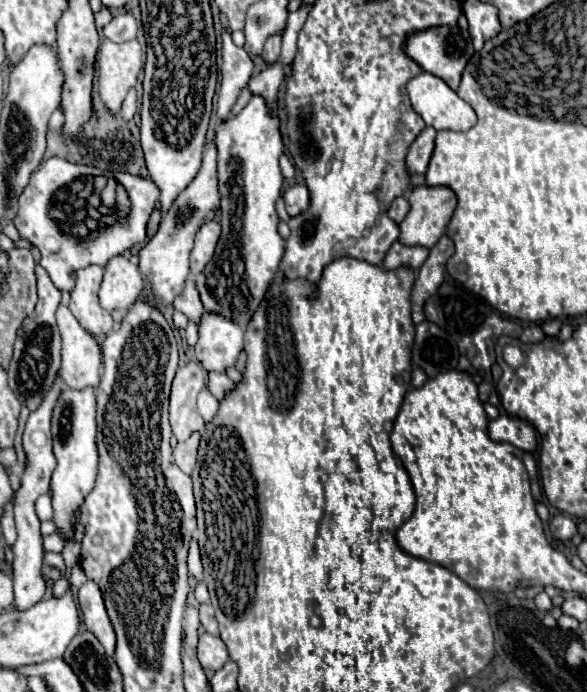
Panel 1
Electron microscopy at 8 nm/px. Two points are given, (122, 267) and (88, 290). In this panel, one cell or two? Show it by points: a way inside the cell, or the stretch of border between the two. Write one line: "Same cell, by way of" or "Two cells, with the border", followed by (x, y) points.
Two cells, with the border (105, 267), (103, 280), (98, 292), (99, 303), (102, 308), (113, 313)

